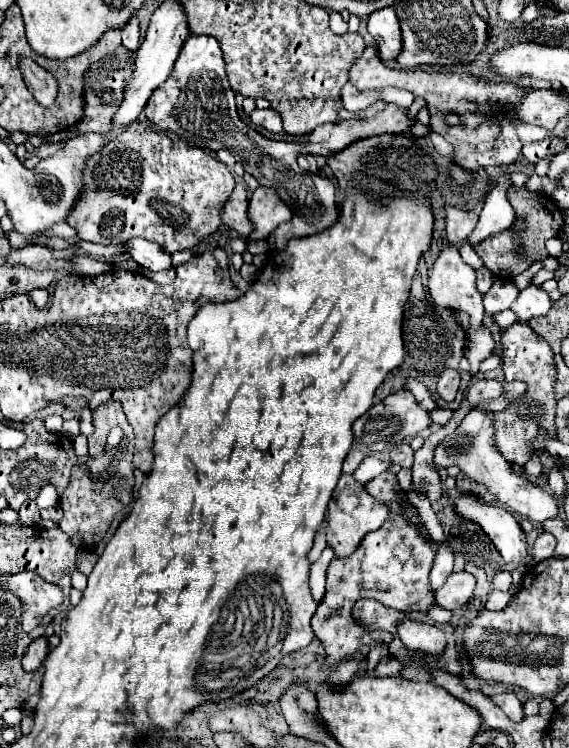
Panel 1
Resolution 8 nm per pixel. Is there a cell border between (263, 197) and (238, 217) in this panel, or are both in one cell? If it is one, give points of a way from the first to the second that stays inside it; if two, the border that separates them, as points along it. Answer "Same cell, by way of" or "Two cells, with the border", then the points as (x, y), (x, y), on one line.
Two cells, with the border (248, 239), (250, 234), (254, 231), (252, 221), (248, 216), (250, 194)

